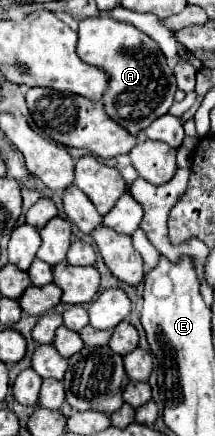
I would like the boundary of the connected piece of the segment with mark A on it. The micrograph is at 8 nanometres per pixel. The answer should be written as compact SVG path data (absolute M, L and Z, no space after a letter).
M108 16L82 20L78 28L76 54L86 64L108 74L108 88L102 96L104 110L130 134L140 134L146 130L156 118L166 114L174 102L176 80L162 50L152 38L128 22L118 22Z

